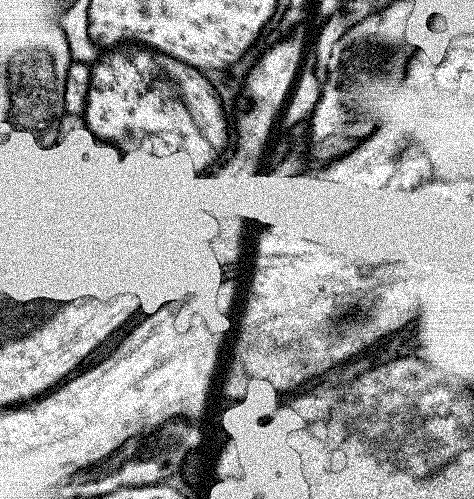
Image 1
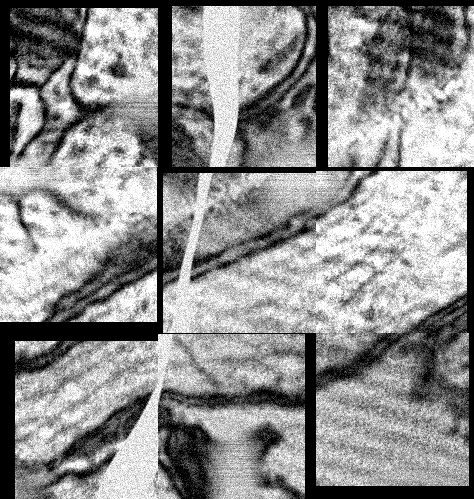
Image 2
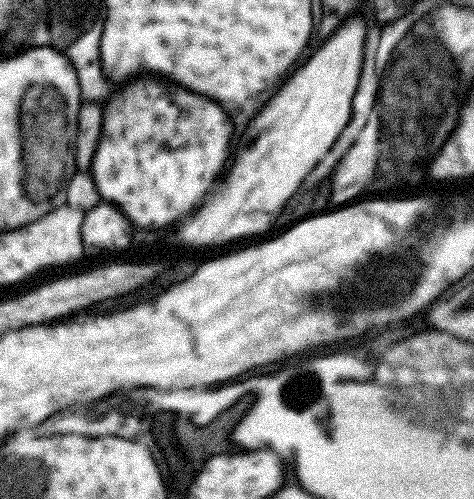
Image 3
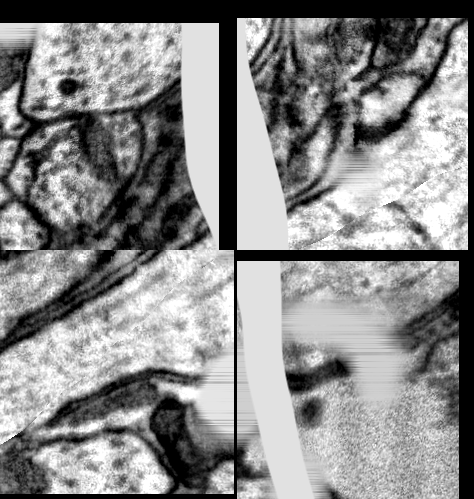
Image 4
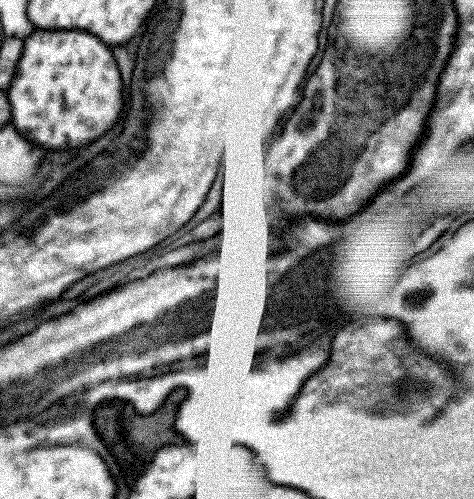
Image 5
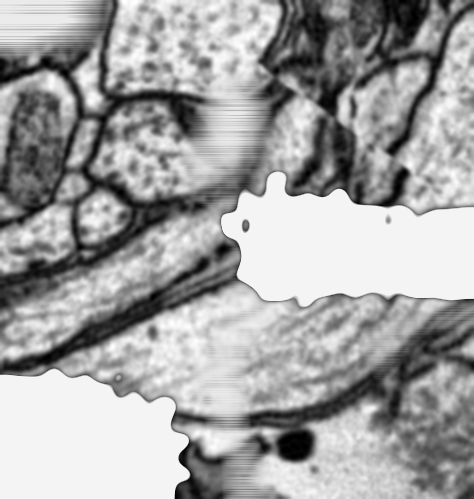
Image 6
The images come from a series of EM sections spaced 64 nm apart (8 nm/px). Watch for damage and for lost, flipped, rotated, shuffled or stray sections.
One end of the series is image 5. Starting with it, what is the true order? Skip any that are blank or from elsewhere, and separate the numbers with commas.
5, 3, 1, 6, 4, 2

